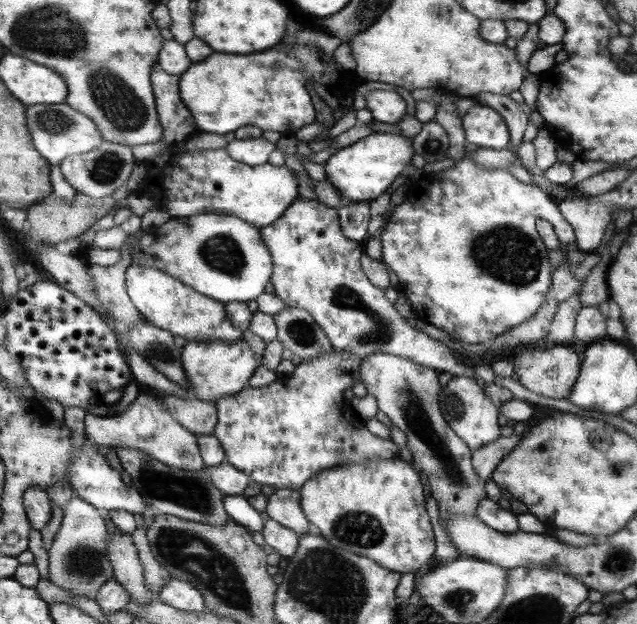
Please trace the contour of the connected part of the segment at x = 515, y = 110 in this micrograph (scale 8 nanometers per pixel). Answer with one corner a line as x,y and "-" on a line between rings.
484,92
478,94
476,101
480,105
491,107
494,111
498,111
503,115
504,119
507,119
508,130
511,130
511,145
508,149
516,153
518,147
523,144
521,142
522,135
526,130
526,124
528,124
528,116
524,113
524,110
509,96
502,96
500,94
492,94
492,92

